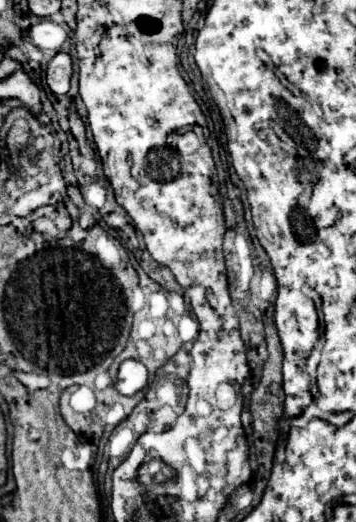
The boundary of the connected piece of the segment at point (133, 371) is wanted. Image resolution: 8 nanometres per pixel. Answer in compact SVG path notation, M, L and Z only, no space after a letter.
M125 360L119 368L117 390L125 396L133 396L147 384L147 368L137 360Z

